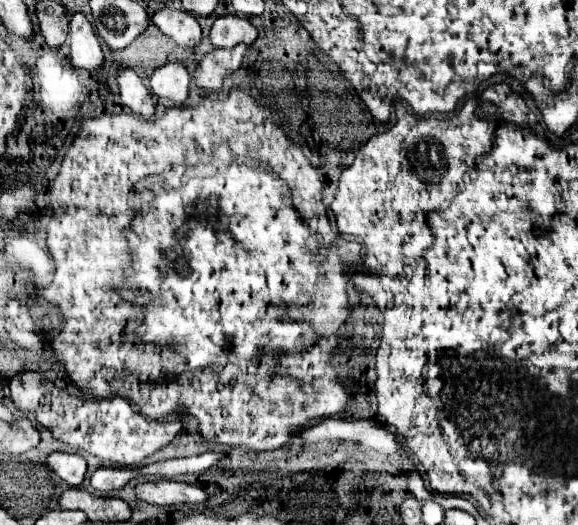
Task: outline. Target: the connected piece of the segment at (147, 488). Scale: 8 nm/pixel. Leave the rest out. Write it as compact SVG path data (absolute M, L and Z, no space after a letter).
M175 480L143 482L135 488L135 492L143 502L157 504L157 506L171 506L183 502L203 504L209 498L209 494L203 488L187 482L175 482Z

